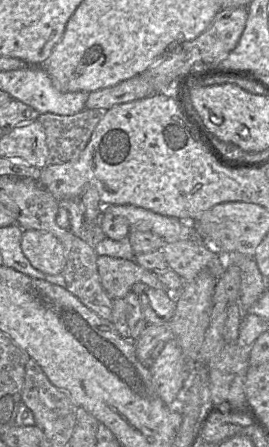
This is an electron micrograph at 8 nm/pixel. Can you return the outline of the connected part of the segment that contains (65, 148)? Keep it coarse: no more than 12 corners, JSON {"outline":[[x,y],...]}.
{"outline":[[106,110],[40,113],[47,165],[79,158]]}

